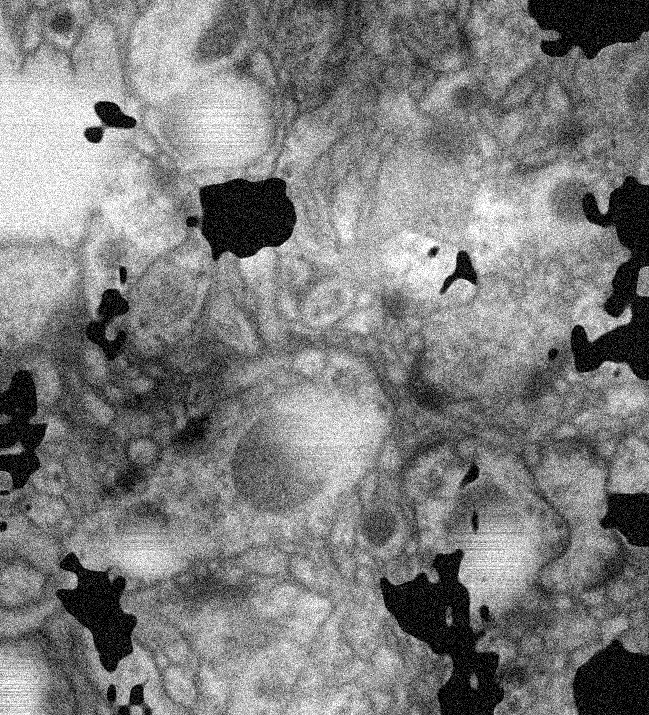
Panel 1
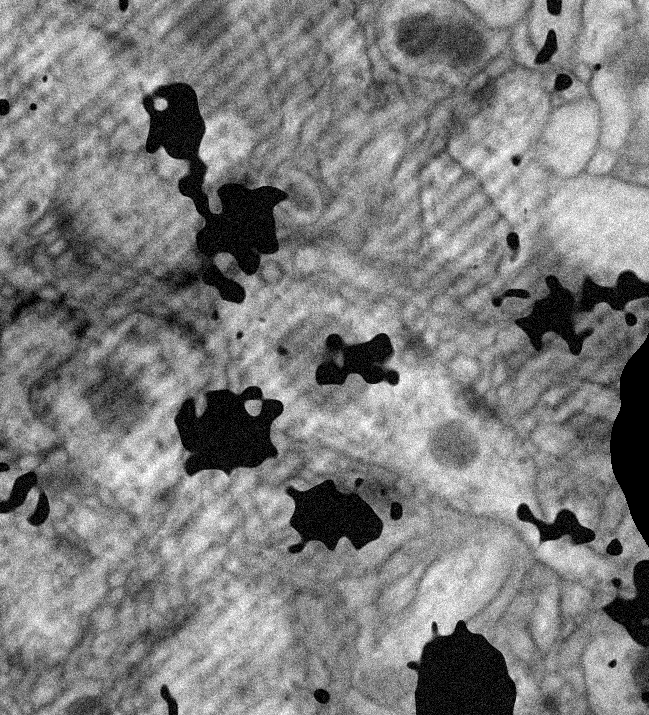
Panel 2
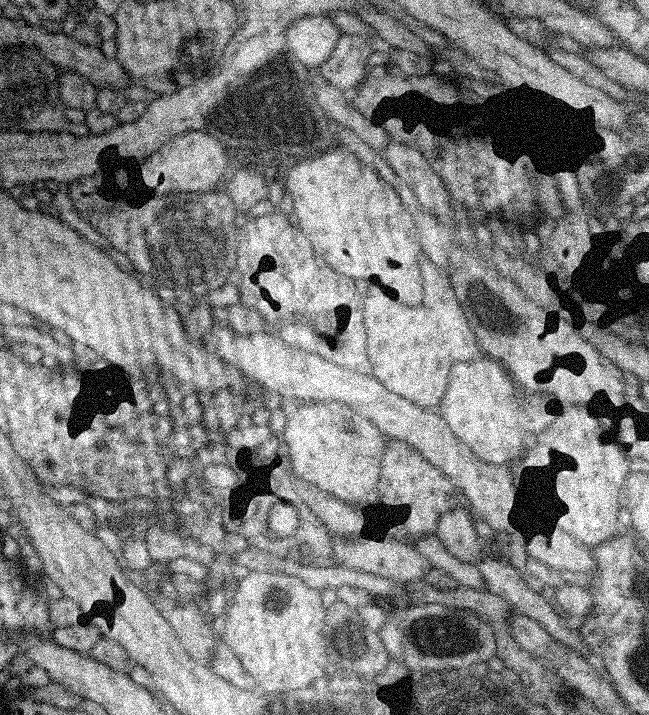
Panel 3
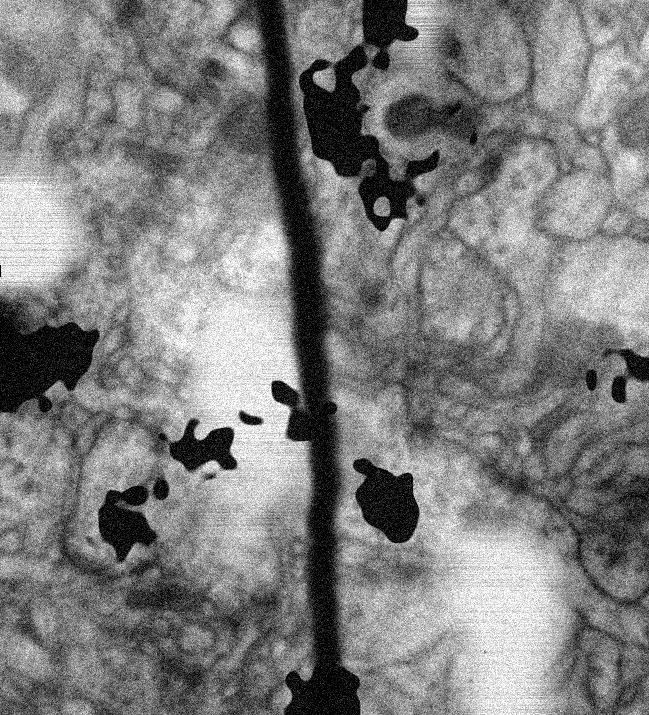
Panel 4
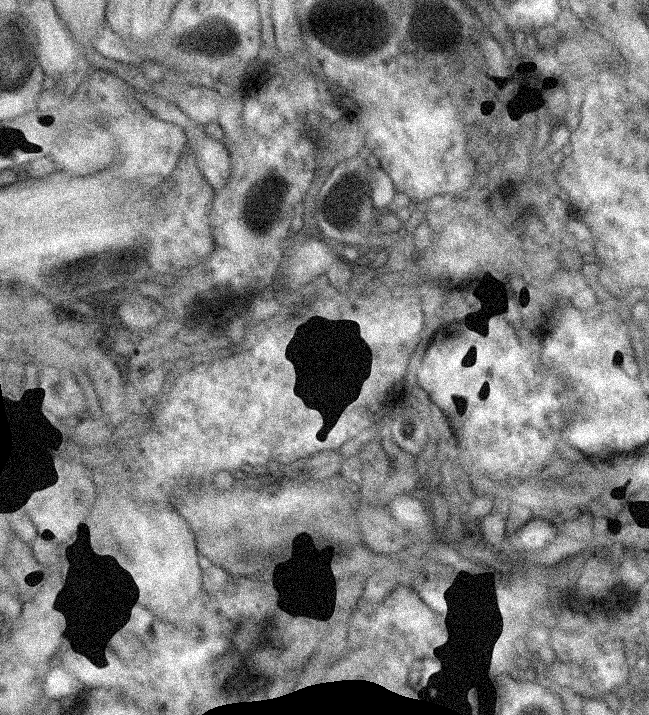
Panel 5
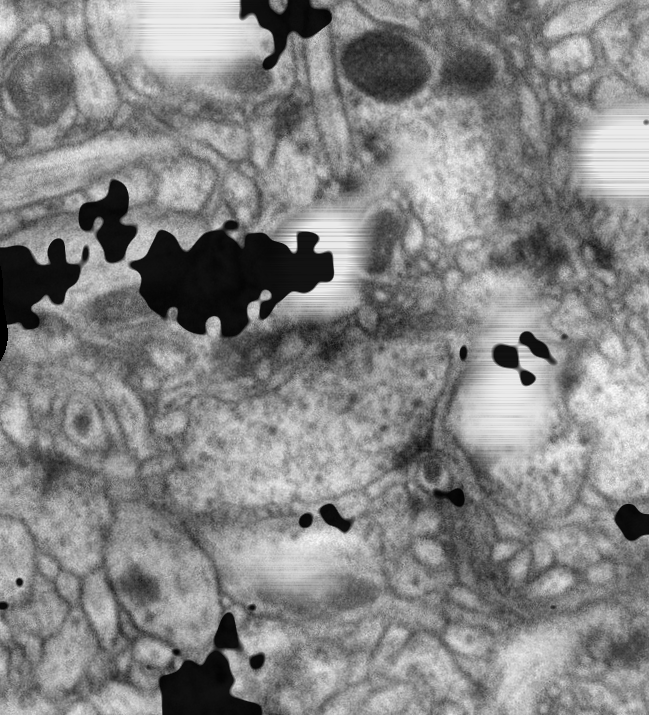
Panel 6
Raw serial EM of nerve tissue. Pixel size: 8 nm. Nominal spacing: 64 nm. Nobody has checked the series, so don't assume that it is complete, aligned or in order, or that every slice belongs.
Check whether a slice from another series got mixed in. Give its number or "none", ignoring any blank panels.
3

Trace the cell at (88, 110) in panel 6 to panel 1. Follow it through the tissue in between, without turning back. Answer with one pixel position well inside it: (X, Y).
(47, 73)

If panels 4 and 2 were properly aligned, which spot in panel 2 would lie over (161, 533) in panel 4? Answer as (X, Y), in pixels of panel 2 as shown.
(73, 417)

